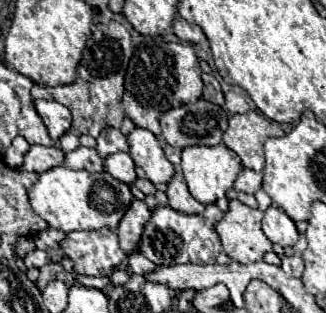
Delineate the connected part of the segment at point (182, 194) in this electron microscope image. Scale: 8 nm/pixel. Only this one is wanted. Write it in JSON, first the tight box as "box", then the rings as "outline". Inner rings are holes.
{"box":[166,168,203,214],"outline":[[[181,168],[175,170],[175,176],[171,178],[171,182],[167,184],[166,190],[168,203],[173,210],[177,212],[183,212],[183,214],[201,214],[203,212],[203,204],[197,202],[191,194],[189,194],[189,188],[183,180],[183,174],[181,174]]]}

